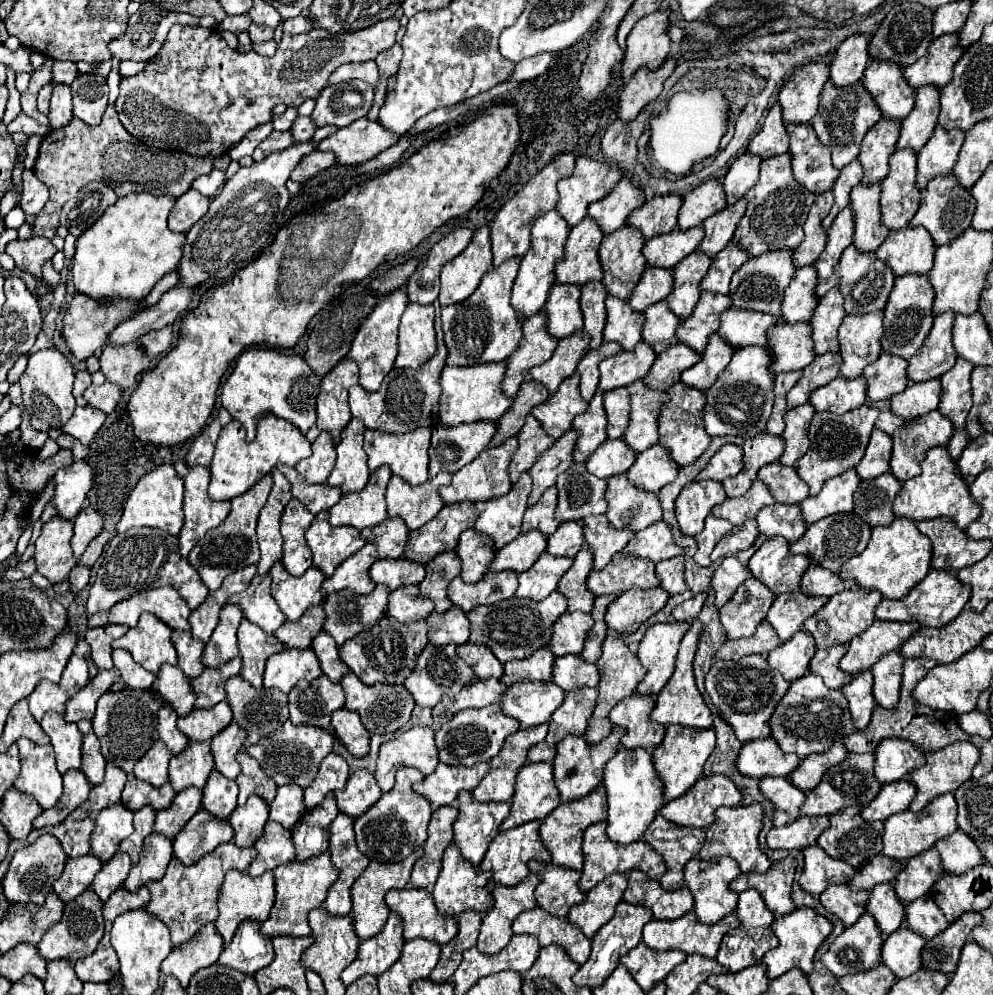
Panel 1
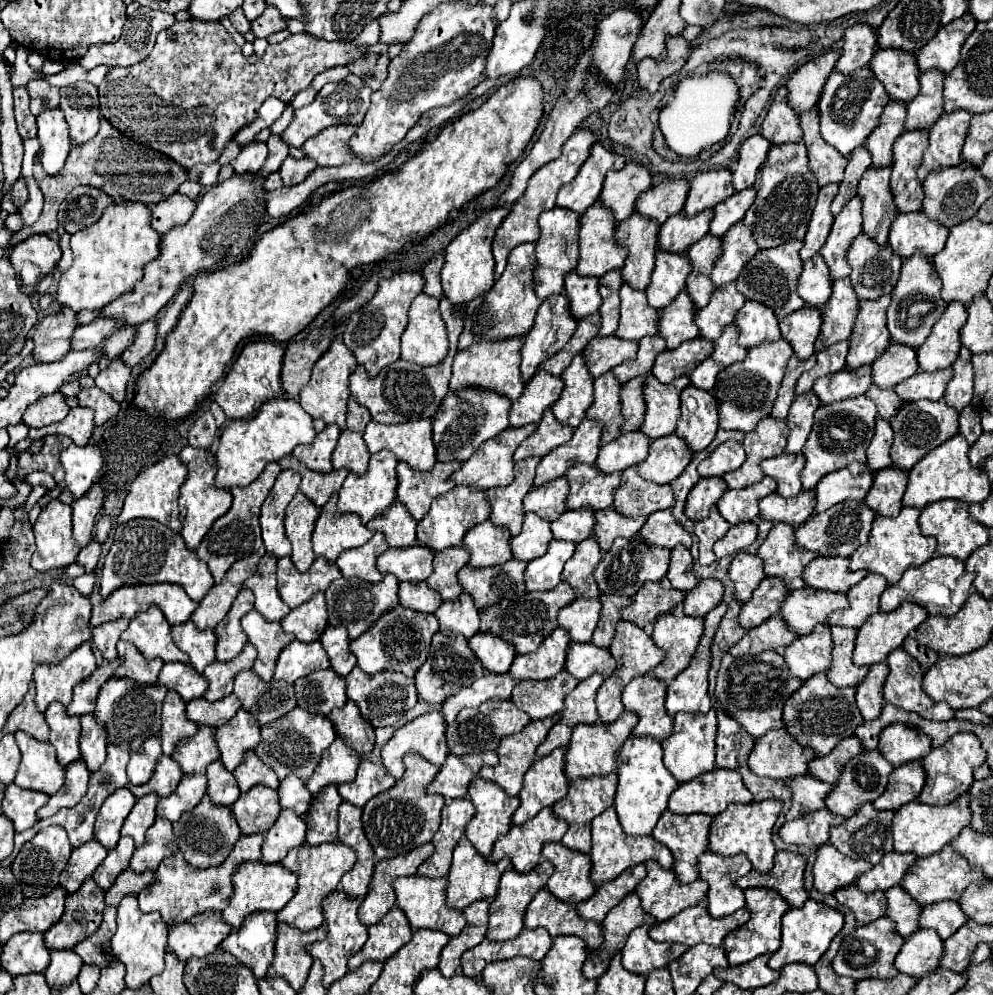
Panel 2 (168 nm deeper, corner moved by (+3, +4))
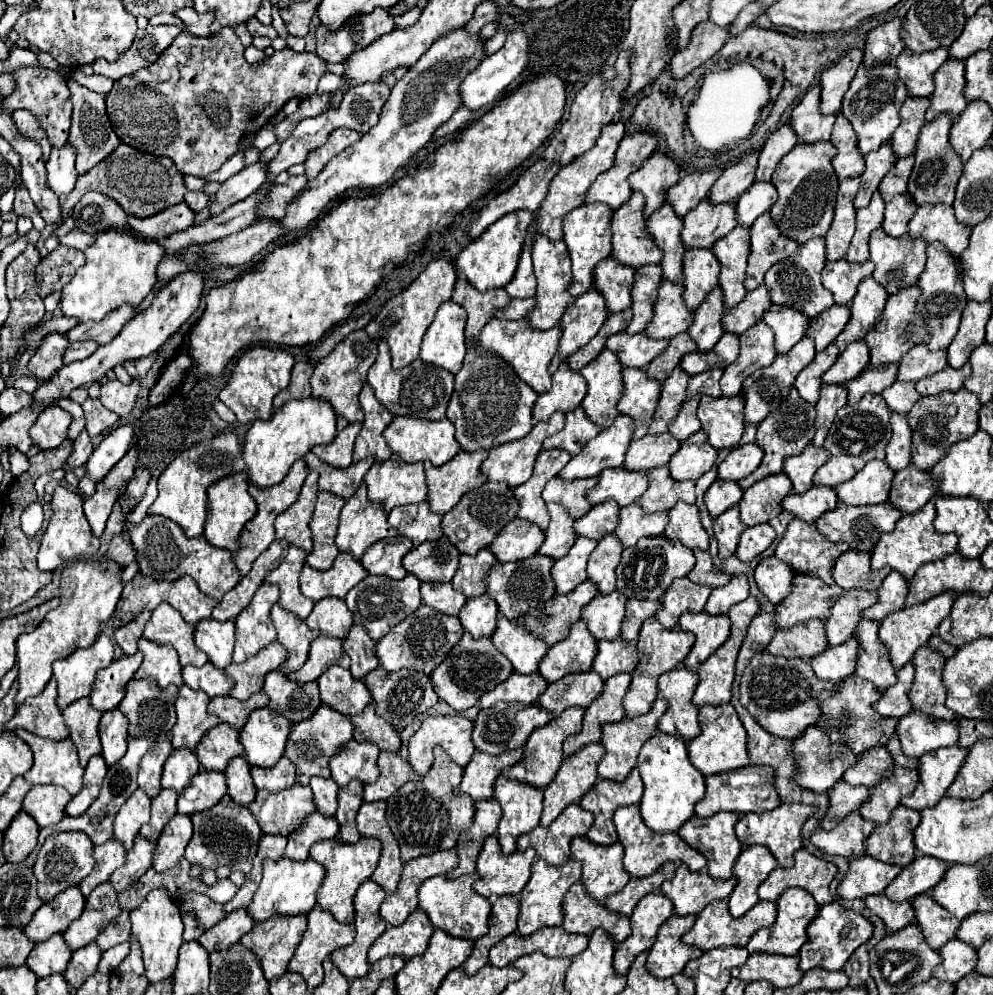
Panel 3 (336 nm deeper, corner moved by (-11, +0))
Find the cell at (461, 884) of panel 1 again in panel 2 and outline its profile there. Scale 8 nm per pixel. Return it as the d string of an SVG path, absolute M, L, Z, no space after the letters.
M462 837L454 849L454 861L448 873L448 895L446 903L456 909L464 909L474 901L492 901L498 891L502 867L482 857L472 843Z

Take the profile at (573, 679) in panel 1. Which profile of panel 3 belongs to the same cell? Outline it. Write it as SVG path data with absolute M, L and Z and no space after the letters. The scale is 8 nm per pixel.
M618 637L614 641L598 643L598 653L592 663L592 671L606 681L616 673L632 673L638 661L640 661L640 651L636 649L636 645Z

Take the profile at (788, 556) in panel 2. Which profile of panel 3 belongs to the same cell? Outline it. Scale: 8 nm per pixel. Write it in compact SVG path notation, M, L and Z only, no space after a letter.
M792 519L776 547L776 557L796 573L808 573L822 579L826 585L834 585L832 567L844 551L848 551L848 545L842 545L840 551L840 545L830 543L826 537L816 533L814 525Z

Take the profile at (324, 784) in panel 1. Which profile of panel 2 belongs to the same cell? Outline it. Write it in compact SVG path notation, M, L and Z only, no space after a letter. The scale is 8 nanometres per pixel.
M336 739L322 753L320 763L314 769L314 775L306 781L306 785L308 785L310 793L316 795L322 787L326 787L330 783L340 785L346 781L354 781L358 765L360 765L360 755L354 753L354 749L350 749L342 739Z

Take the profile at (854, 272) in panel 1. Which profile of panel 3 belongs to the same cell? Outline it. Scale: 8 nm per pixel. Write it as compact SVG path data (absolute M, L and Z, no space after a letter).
M876 229L870 235L870 261L874 263L872 277L890 293L898 293L900 289L906 289L910 285L916 285L920 273L924 271L926 263L926 243L920 239L912 239L910 235L904 235L900 239L888 237L882 229Z

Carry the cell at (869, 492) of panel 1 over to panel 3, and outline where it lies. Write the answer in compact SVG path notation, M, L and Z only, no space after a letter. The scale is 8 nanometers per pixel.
M912 463L898 471L892 489L890 489L890 499L888 503L894 505L900 513L912 515L920 511L936 493L936 483L930 477L930 471L918 471Z

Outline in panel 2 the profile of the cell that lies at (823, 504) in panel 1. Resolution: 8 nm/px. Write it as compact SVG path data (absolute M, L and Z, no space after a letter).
M850 463L846 469L828 473L816 487L816 509L814 513L822 513L832 505L854 499L862 501L870 491L874 481L874 471L866 463Z

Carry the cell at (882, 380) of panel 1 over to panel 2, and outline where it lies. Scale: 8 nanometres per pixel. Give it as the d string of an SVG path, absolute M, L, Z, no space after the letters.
M892 343L882 353L882 357L878 357L872 363L872 371L874 371L874 383L880 389L892 389L918 371L916 351L908 345Z

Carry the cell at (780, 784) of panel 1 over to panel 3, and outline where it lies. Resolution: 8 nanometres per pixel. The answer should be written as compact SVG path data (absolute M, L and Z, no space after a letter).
M838 781L834 787L828 789L830 805L820 821L822 829L834 829L848 813L856 811L868 799L868 787L852 787L844 781Z

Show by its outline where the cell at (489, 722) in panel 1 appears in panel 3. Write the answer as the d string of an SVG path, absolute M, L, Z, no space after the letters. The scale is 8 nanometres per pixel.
M496 703L490 709L482 709L474 721L474 731L472 731L472 743L476 751L490 753L490 755L500 755L508 749L518 749L524 747L528 735L536 727L544 727L550 721L550 713L544 711L540 705L520 705L520 703Z

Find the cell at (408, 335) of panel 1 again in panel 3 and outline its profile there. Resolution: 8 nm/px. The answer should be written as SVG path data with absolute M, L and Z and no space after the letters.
M444 301L438 307L432 325L424 333L420 359L424 363L444 367L450 373L460 371L466 355L464 327L466 311L454 301Z

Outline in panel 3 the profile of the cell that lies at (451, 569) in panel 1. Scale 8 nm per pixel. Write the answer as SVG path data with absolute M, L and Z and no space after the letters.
M480 549L474 557L462 555L458 571L452 579L452 587L462 591L468 599L486 593L486 585L482 579L494 563L496 563L496 557L492 557L490 549Z

